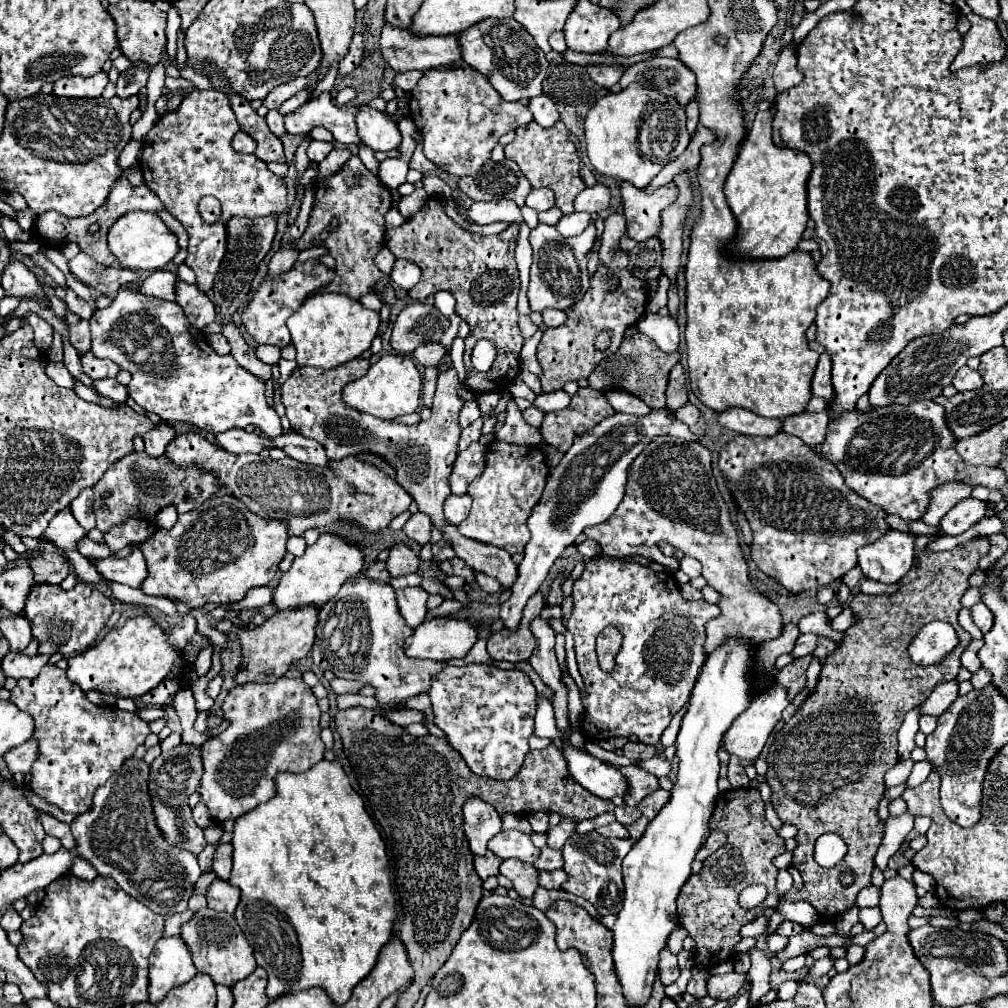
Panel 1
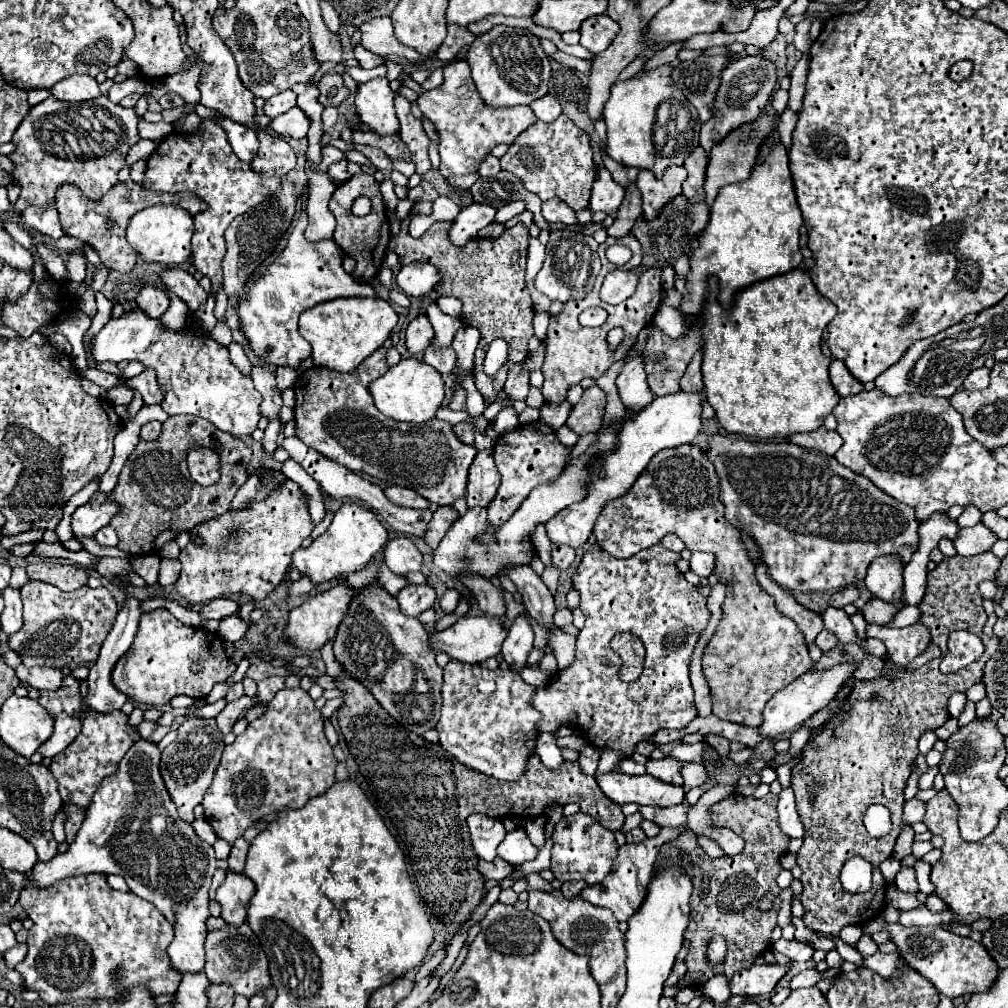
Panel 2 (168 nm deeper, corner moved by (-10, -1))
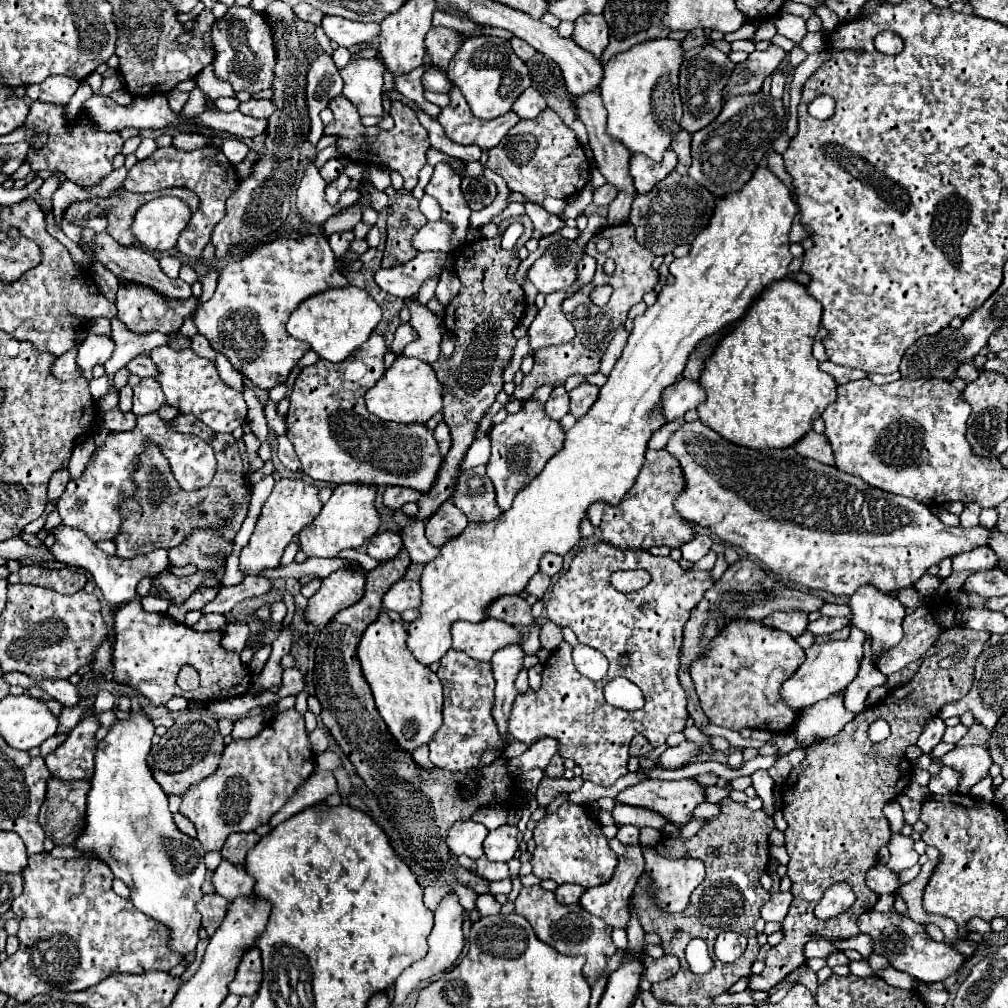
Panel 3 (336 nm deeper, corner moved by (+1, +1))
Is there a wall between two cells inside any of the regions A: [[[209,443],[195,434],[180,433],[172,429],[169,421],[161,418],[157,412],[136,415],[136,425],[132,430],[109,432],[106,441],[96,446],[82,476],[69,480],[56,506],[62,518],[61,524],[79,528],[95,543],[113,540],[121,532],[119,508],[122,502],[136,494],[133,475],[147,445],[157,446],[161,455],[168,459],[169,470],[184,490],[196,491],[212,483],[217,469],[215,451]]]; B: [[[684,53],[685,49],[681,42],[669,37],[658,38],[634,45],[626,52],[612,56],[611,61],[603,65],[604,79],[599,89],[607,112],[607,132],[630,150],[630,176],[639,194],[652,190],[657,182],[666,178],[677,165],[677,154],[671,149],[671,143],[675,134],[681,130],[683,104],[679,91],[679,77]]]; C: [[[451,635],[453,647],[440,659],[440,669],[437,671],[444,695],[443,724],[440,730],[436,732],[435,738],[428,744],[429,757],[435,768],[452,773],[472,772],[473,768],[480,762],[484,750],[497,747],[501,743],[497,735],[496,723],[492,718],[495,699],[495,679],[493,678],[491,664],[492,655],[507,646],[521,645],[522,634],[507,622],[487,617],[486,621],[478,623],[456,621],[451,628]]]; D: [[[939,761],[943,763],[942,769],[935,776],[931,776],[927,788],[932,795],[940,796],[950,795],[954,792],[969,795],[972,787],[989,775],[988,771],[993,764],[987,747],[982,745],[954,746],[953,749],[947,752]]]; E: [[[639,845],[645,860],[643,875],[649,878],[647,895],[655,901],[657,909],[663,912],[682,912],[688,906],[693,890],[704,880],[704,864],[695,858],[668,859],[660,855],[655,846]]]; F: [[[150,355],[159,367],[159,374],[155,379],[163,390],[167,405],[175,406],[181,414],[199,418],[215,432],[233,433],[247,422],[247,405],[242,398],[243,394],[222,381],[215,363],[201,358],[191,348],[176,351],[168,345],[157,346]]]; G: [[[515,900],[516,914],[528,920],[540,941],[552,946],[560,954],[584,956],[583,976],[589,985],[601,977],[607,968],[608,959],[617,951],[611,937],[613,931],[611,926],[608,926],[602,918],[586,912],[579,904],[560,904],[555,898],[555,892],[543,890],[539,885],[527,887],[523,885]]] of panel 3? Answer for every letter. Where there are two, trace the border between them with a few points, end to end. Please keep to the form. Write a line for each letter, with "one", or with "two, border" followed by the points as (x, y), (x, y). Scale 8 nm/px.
A: one
B: two, border (670, 149), (658, 161), (643, 153), (631, 153)
C: two, border (452, 648), (459, 649), (475, 659), (490, 661)
D: two, border (943, 765), (948, 765), (959, 774), (957, 791)
E: one
F: one
G: one

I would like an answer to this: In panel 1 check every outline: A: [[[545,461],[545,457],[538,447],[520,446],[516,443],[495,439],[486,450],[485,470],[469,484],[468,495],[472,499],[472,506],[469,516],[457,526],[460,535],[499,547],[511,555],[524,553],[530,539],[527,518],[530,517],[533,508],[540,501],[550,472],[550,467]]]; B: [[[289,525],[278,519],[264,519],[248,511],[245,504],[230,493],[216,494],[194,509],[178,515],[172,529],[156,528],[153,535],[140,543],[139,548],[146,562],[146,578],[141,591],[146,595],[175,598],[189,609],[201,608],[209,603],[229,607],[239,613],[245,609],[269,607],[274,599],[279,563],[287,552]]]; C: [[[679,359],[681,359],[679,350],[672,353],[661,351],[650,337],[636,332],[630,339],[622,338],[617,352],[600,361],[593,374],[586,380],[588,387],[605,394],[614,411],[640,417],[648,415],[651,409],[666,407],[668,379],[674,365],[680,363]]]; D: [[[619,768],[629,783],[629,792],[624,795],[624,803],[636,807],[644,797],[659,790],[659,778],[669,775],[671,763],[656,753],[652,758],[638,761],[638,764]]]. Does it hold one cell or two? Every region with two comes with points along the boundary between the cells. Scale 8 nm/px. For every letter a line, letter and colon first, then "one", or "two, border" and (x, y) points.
A: one
B: two, border (274, 583), (255, 586), (240, 600), (228, 606)
C: two, border (605, 394), (610, 389), (623, 389), (640, 398), (651, 408)
D: two, border (637, 765), (652, 772), (658, 778)

